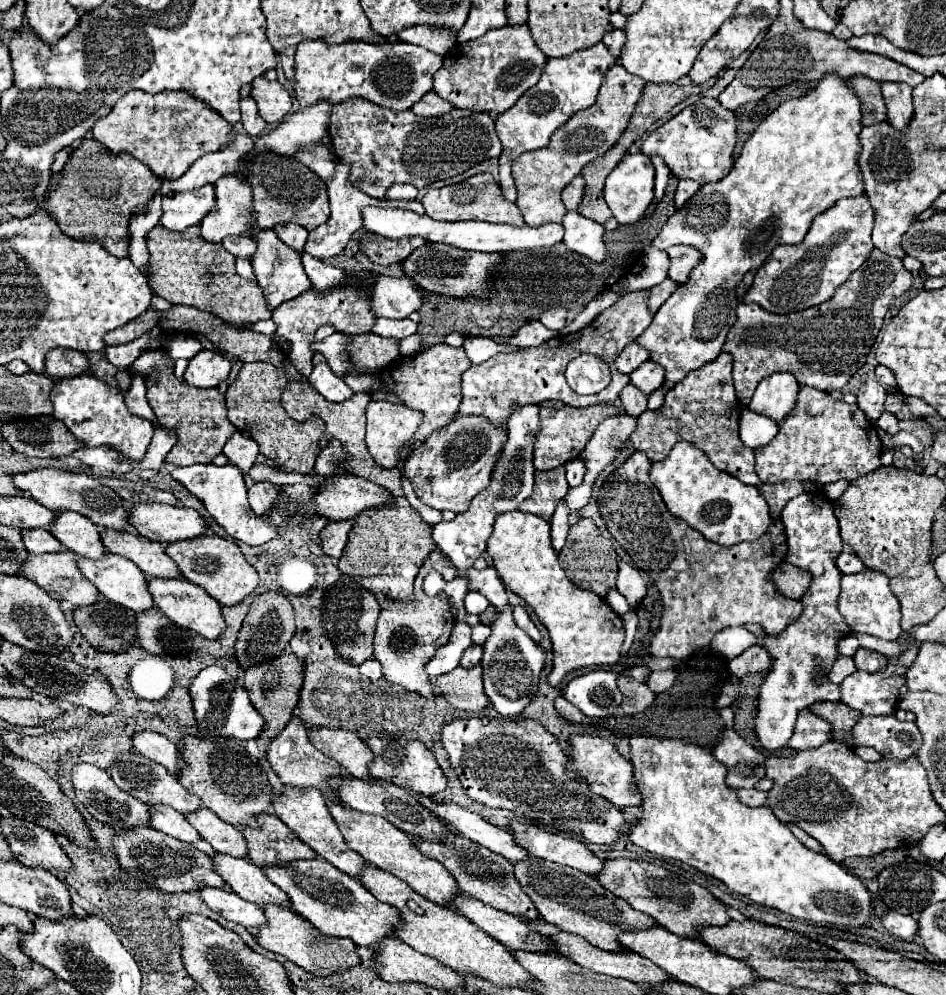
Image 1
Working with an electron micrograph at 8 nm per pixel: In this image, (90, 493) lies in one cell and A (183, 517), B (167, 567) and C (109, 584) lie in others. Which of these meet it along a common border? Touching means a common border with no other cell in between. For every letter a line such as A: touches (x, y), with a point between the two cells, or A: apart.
A: touches (127, 518)
B: touches (115, 528)
C: apart

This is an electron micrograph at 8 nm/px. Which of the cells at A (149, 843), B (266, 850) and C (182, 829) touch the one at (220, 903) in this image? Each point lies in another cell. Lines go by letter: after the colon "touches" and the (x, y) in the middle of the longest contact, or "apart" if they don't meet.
A: touches (210, 886)
B: apart
C: apart

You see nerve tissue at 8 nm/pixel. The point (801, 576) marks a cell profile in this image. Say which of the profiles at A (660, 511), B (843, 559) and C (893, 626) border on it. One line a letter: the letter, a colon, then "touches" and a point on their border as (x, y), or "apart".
A: touches (777, 587)
B: apart
C: apart

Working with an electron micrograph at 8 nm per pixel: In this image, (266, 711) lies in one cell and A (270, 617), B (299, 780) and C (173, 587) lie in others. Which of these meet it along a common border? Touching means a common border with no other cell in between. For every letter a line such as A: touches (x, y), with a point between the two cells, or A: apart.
A: touches (267, 659)
B: touches (275, 735)
C: apart

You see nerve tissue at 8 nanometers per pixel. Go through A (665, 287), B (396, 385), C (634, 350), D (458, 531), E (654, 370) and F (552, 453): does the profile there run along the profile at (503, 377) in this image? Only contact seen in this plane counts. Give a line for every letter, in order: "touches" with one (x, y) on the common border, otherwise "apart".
A: touches (647, 304)
B: touches (460, 388)
C: touches (617, 356)
D: touches (519, 407)
E: touches (636, 386)
F: touches (587, 406)

